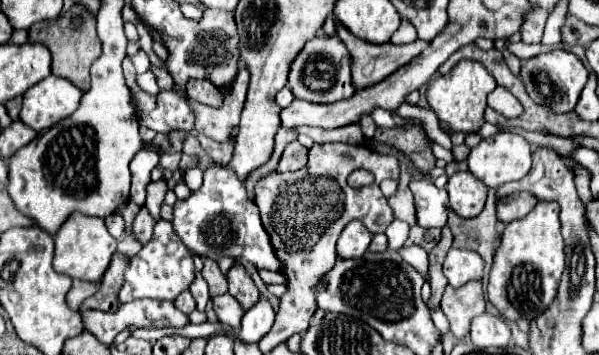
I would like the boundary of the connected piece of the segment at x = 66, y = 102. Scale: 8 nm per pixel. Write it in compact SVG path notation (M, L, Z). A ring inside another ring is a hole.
M50 75L24 93L20 121L40 133L72 115L78 109L80 97L82 91L76 91L70 81Z

